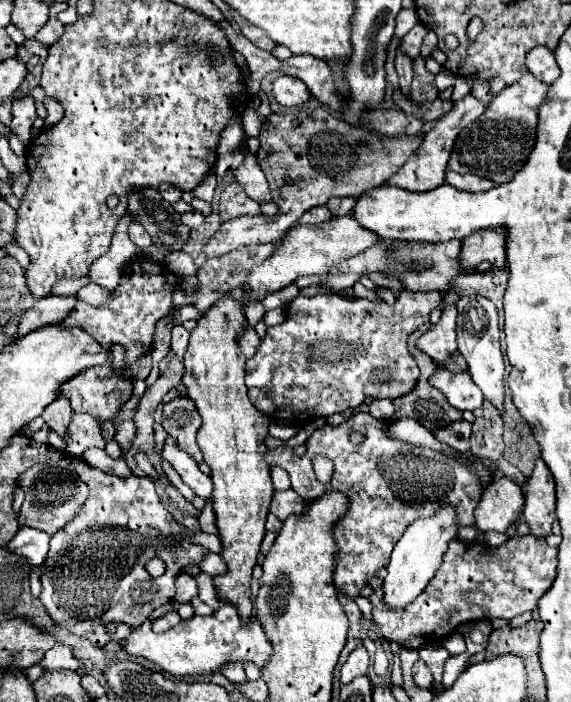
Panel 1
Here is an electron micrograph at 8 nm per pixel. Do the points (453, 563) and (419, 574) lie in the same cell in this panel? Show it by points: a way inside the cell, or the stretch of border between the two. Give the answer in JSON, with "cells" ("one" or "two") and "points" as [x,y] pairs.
{"cells":"two","points":[[400,609],[411,604],[424,591],[428,582],[432,580],[440,569],[445,553],[448,551],[449,543],[456,539]]}

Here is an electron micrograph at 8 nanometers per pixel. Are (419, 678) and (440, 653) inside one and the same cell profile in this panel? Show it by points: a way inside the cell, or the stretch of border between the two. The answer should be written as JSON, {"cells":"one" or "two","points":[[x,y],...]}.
{"cells":"two","points":[[419,659],[422,659],[424,662],[426,662],[428,668],[430,668],[433,676],[434,686]]}

